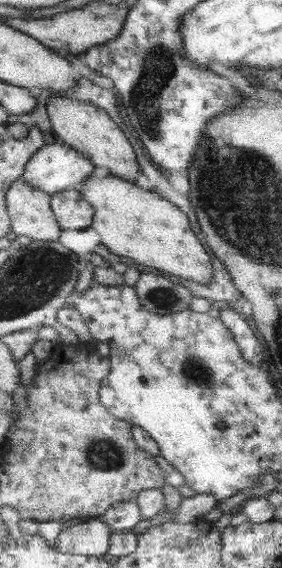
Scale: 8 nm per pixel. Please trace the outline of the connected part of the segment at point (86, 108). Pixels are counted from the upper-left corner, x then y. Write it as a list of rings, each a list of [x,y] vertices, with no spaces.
[[[51,95],[47,100],[47,112],[52,124],[51,129],[57,138],[71,147],[77,148],[96,168],[108,169],[113,176],[135,183],[137,175],[143,173],[133,153],[133,144],[127,133],[109,115],[105,108],[93,102],[83,101],[69,95]]]

